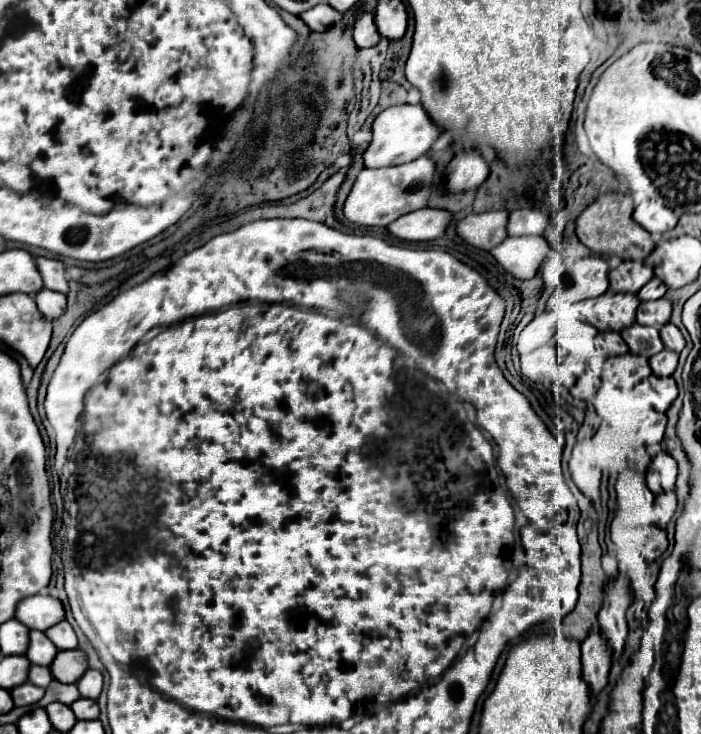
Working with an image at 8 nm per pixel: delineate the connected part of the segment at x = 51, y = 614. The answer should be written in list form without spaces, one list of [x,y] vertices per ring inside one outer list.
[[[38,593],[38,595],[26,597],[18,603],[16,619],[20,623],[24,623],[28,629],[46,631],[64,619],[64,607],[62,607],[60,599]]]

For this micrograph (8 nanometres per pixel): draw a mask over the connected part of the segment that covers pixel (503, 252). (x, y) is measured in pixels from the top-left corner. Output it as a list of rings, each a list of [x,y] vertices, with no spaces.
[[[506,237],[490,253],[514,277],[532,279],[546,259],[550,245],[544,237]]]

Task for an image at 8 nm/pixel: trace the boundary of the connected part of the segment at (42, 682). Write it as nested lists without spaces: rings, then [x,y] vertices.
[[[32,665],[32,667],[30,667],[30,677],[28,677],[28,681],[34,683],[34,685],[38,685],[38,687],[44,687],[44,689],[46,689],[46,687],[50,685],[50,681],[52,681],[52,673],[50,673],[48,667]]]

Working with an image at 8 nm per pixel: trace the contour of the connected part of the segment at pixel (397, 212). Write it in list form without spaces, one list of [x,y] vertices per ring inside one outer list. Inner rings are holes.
[[[426,155],[396,167],[362,169],[344,203],[346,219],[366,227],[388,227],[398,217],[416,209],[424,209],[434,191],[434,171],[436,163]]]

